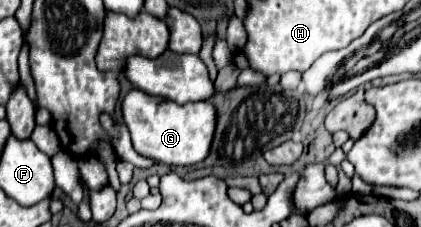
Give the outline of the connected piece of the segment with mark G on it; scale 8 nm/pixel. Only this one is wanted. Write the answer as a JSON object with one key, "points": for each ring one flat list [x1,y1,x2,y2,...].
{"points":[[140,89,130,91,122,99,124,123,130,129,134,149,140,155,152,157,164,165,196,165,212,151,212,141,218,123,218,111,212,103,186,103,178,105,164,97,148,95]]}

